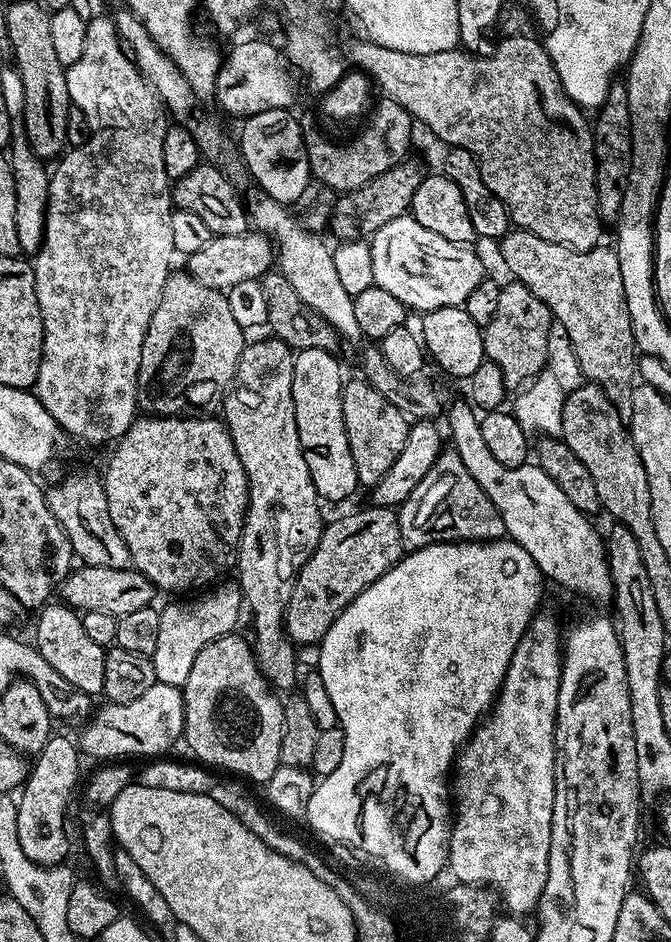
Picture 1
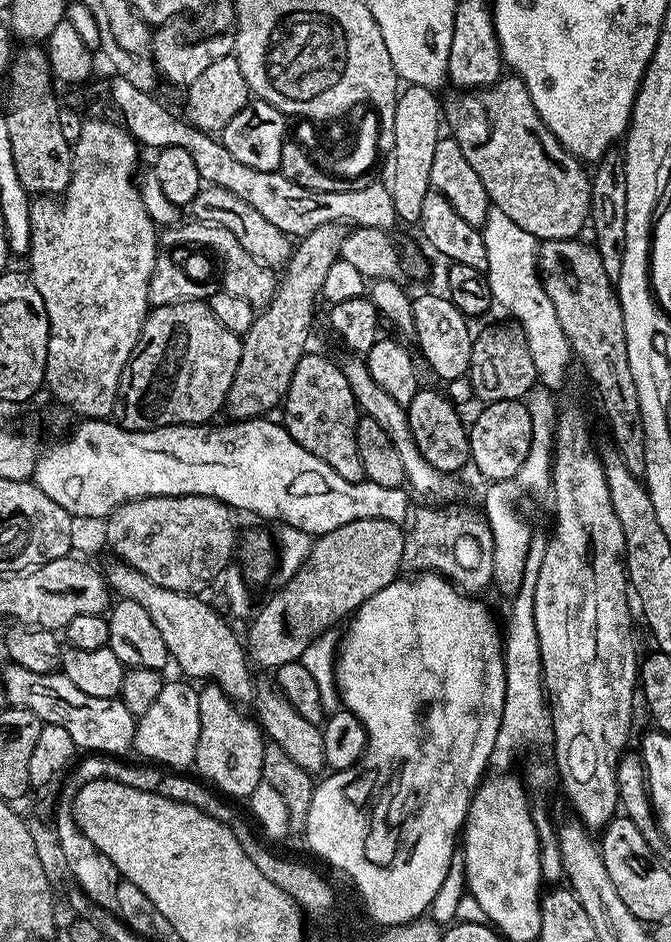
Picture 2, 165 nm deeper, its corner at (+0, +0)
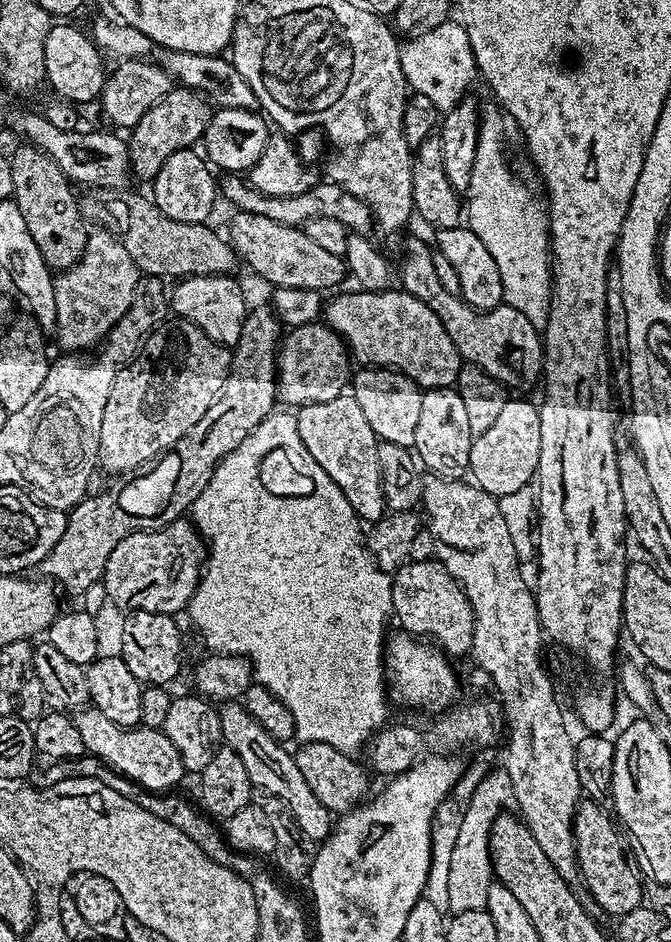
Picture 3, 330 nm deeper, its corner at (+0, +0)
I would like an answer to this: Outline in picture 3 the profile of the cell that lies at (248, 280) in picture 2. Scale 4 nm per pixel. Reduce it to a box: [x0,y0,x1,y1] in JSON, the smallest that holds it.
[82,188,238,278]

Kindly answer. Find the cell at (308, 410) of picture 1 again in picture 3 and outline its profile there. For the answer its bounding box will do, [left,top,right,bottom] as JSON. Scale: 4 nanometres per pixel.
[295,394,386,522]

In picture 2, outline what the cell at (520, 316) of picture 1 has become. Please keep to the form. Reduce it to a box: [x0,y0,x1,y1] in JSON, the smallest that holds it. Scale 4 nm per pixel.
[467,327,537,404]

